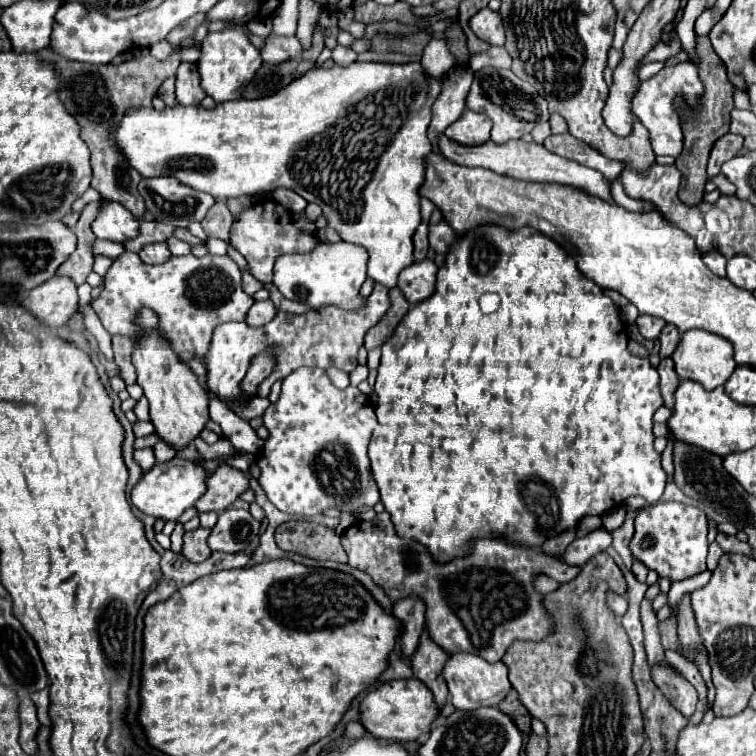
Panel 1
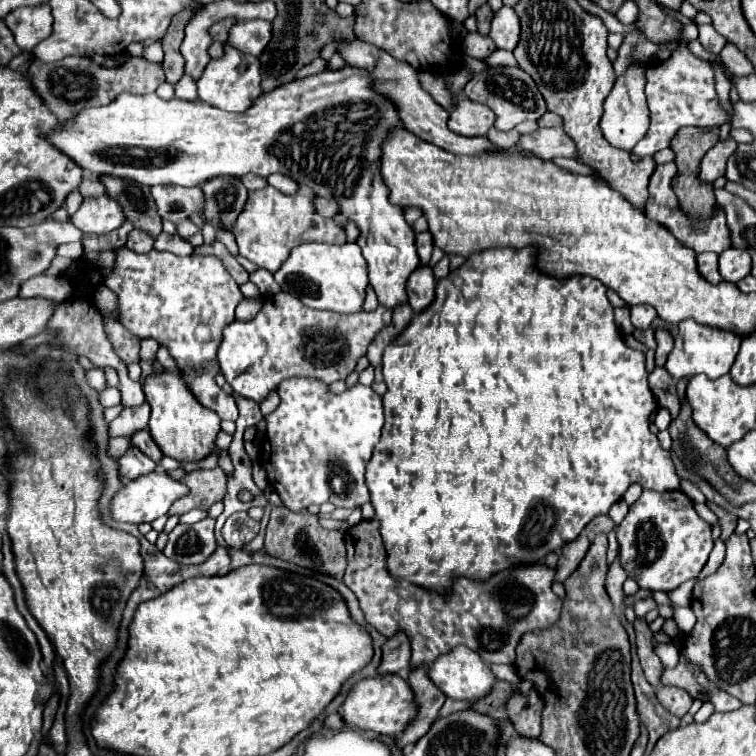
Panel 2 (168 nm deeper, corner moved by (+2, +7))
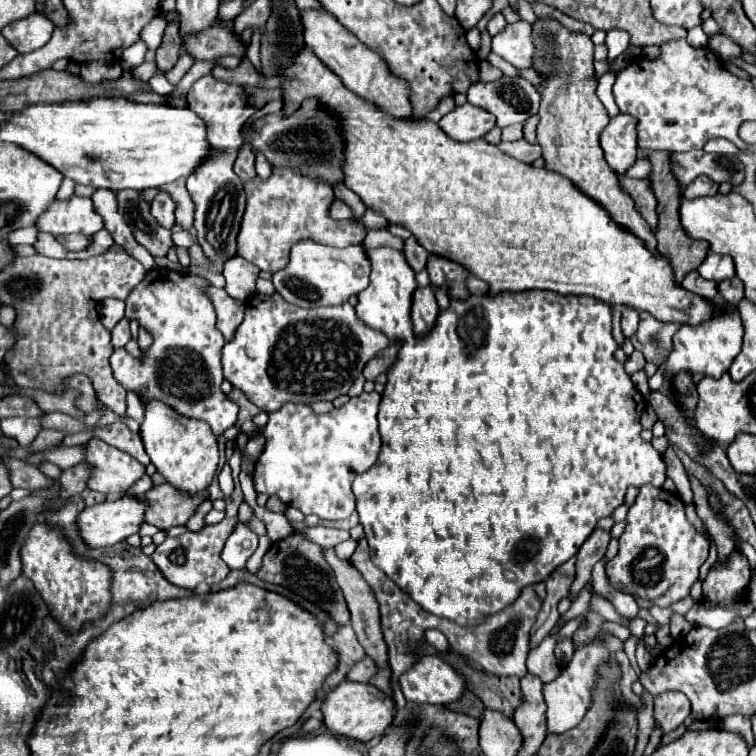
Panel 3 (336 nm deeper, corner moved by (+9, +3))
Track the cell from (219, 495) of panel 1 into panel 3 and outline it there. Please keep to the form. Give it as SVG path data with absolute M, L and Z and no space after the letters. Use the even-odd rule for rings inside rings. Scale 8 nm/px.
M164 483L138 495L138 499L148 505L144 513L146 523L158 529L170 529L174 525L184 525L192 517L192 511L196 511L200 501L206 499L206 495L184 499L184 495L174 491L174 487L168 487L168 483Z

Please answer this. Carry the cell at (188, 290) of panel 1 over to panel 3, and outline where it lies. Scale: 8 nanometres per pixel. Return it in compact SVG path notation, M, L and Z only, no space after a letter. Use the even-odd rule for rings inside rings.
M162 267L148 271L144 281L126 299L126 315L130 319L138 319L138 323L144 325L152 333L154 343L142 359L132 357L124 348L115 349L110 357L110 366L114 371L114 379L126 391L134 391L142 403L162 401L182 417L206 421L212 433L218 437L236 423L238 405L230 401L220 389L222 379L224 379L222 363L220 363L224 337L216 329L214 307L208 301L208 297L202 293L204 285L208 285L204 283L204 279L192 279L192 275L188 273L176 273L176 271L162 269Z

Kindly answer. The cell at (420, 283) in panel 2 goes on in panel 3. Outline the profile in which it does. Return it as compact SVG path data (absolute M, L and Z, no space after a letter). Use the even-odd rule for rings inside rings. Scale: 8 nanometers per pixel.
M432 287L416 289L414 303L412 303L412 323L414 323L416 337L422 337L432 331L438 313L440 313L440 309L438 309Z

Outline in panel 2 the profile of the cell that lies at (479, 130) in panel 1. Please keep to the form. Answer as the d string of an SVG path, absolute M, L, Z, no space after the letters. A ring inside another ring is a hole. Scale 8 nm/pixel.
M465 95L459 97L457 107L449 115L449 129L457 135L479 137L485 135L495 121L495 113L483 103L475 103Z

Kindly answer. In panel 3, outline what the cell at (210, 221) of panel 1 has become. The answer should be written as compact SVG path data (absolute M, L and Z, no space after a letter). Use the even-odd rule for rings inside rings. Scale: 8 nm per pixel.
M236 255L236 259L230 259L224 267L226 293L236 301L246 303L256 291L258 273L260 273L260 269L256 265L252 265L250 261Z

